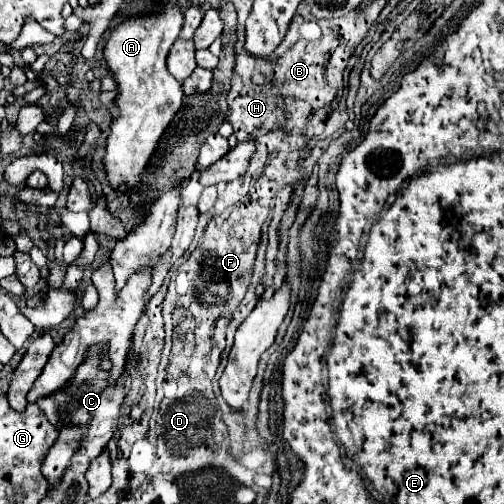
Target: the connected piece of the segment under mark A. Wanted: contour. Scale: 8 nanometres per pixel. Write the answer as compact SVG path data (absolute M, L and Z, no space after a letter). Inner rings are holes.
M163 9L161 13L129 19L121 23L117 29L111 31L107 45L105 45L105 61L113 71L113 77L117 79L117 107L119 117L111 125L111 135L107 137L107 153L105 153L105 169L107 179L113 187L127 183L129 199L133 203L141 203L141 191L135 191L139 185L141 173L145 165L149 163L159 135L167 129L173 115L181 107L183 99L183 87L181 83L169 75L165 59L169 55L169 49L177 41L183 27L183 13L177 9Z

